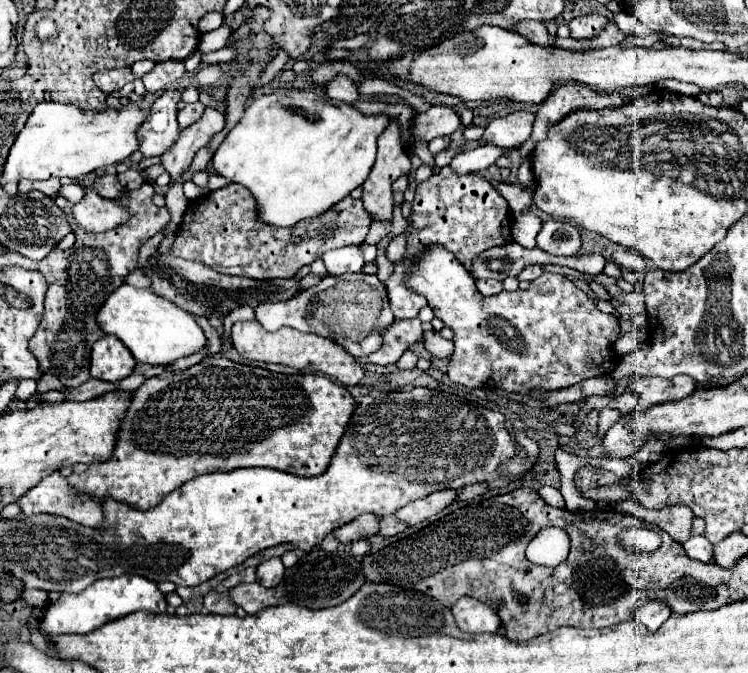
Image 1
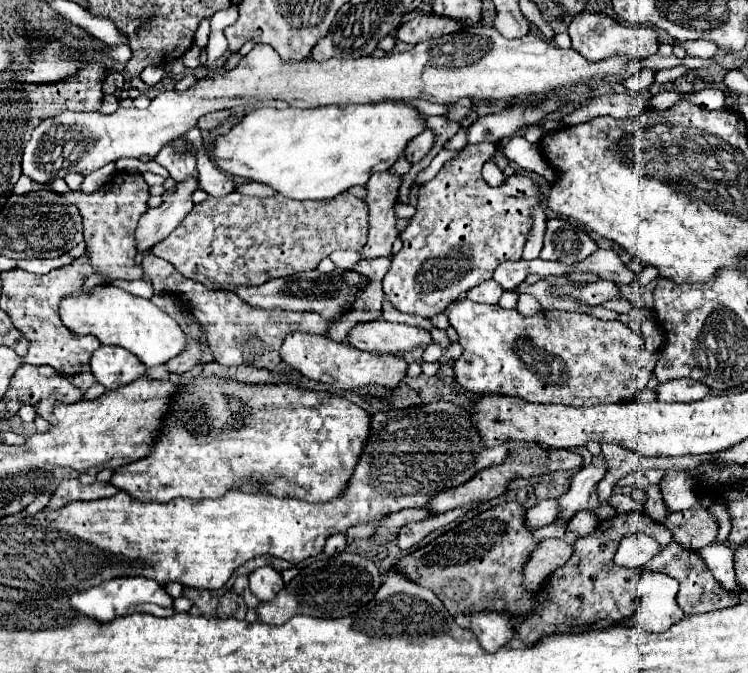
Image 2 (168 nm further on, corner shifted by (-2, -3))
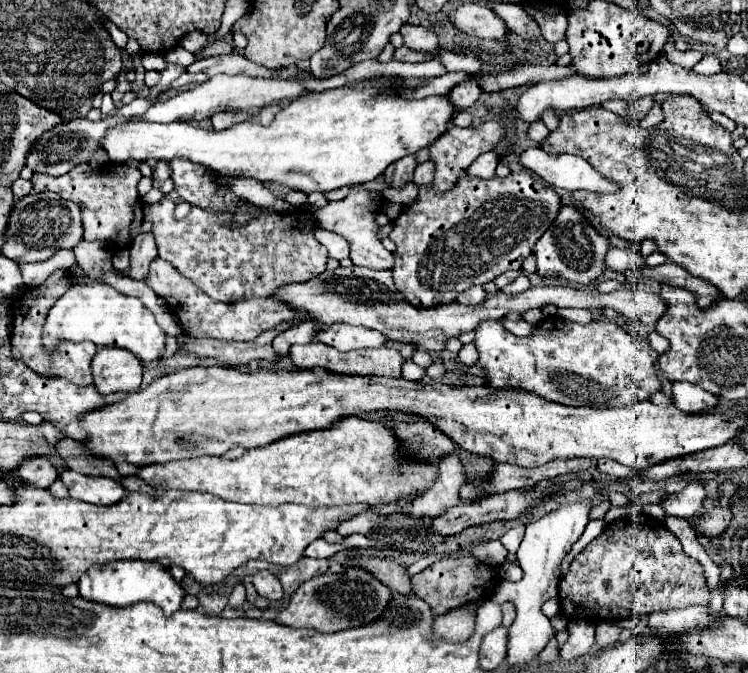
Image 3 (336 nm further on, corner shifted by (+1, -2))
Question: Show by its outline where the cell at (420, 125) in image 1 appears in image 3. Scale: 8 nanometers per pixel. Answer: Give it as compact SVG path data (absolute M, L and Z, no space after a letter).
M408 154L404 158L400 158L398 162L390 164L384 172L386 180L390 182L390 186L404 186L406 182L412 180L414 176L414 168L416 168L416 154Z

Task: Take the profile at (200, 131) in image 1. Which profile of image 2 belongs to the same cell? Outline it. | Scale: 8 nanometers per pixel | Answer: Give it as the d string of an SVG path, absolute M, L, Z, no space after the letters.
M187 179L185 183L179 183L173 193L165 195L165 203L157 209L149 209L137 227L135 243L139 243L139 253L151 251L155 243L163 241L191 211L191 195L197 189L195 179Z

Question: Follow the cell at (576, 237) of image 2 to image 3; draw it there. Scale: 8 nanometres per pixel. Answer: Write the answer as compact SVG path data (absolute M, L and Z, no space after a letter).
M562 206L552 226L534 246L540 276L548 278L560 276L578 284L590 284L604 272L606 250L608 250L608 240L600 236L574 206Z

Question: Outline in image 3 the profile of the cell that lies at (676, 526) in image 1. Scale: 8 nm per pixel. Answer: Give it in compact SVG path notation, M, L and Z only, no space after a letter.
M722 506L710 508L708 512L704 512L702 516L694 520L696 536L698 538L718 538L728 528L730 518L732 518L730 508L722 508Z

